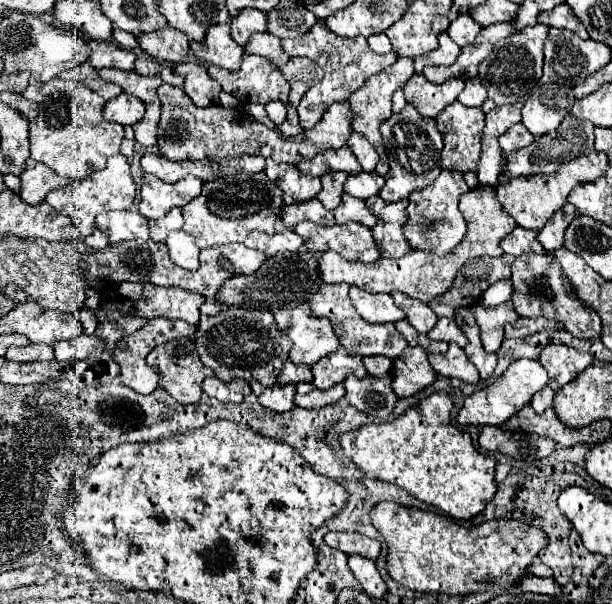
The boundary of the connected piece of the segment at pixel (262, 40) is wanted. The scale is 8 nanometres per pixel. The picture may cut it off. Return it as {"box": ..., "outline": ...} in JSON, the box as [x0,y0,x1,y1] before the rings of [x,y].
{"box":[245,33,289,67],"outline":[[[255,33],[255,35],[251,35],[249,43],[245,45],[245,53],[261,55],[261,57],[269,59],[277,67],[283,67],[283,63],[289,61],[289,55],[281,49],[281,39],[271,35],[271,33]]]}

